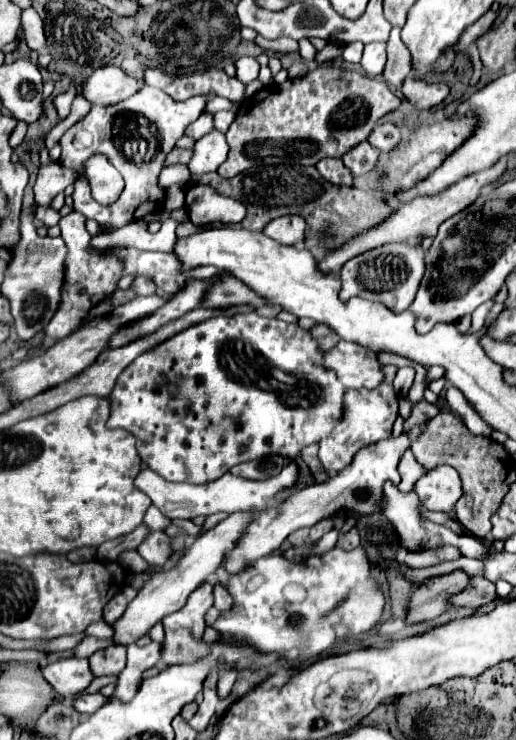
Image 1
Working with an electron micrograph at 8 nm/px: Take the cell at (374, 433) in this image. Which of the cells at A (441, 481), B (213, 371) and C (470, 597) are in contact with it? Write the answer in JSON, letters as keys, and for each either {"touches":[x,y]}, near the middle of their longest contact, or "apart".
{"A":"apart","B":{"touches":[341,418]},"C":"apart"}

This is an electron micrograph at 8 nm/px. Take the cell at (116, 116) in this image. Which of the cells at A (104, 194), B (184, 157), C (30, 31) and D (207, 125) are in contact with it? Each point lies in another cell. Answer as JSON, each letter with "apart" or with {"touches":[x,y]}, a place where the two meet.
{"A":{"touches":[113,167]},"B":{"touches":[168,153]},"C":"apart","D":{"touches":[193,122]}}

